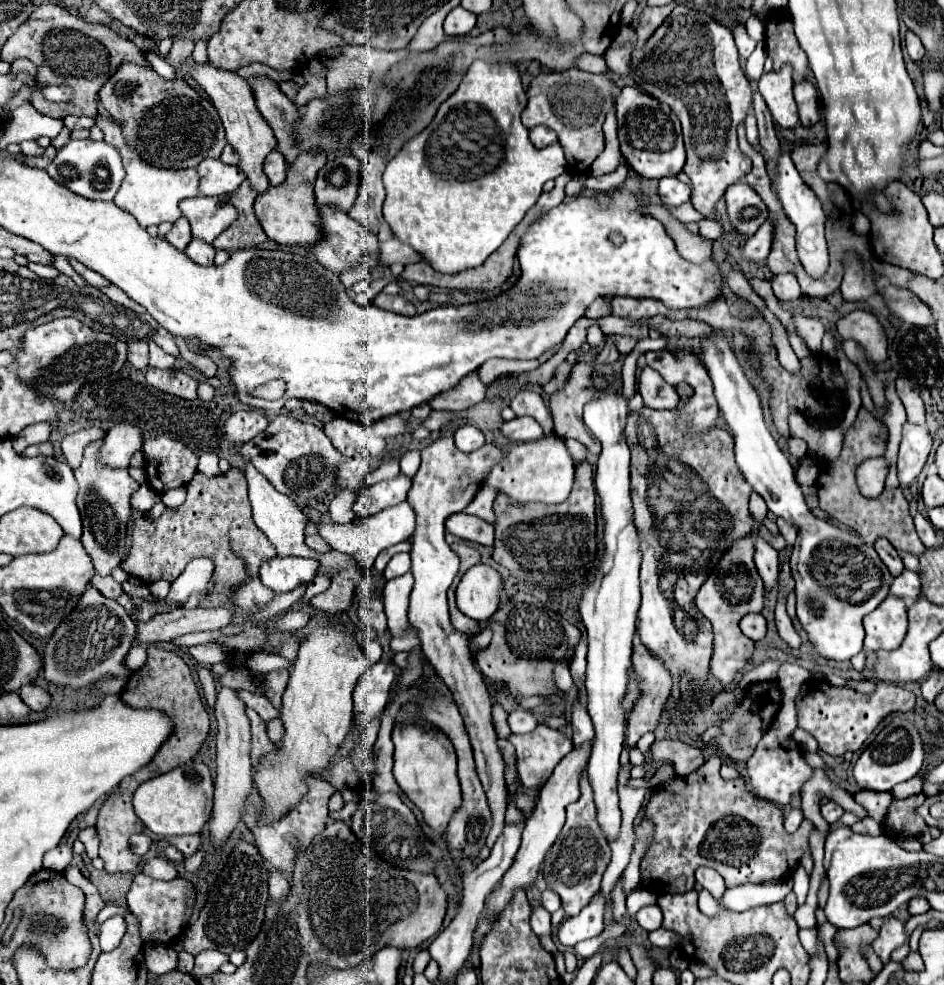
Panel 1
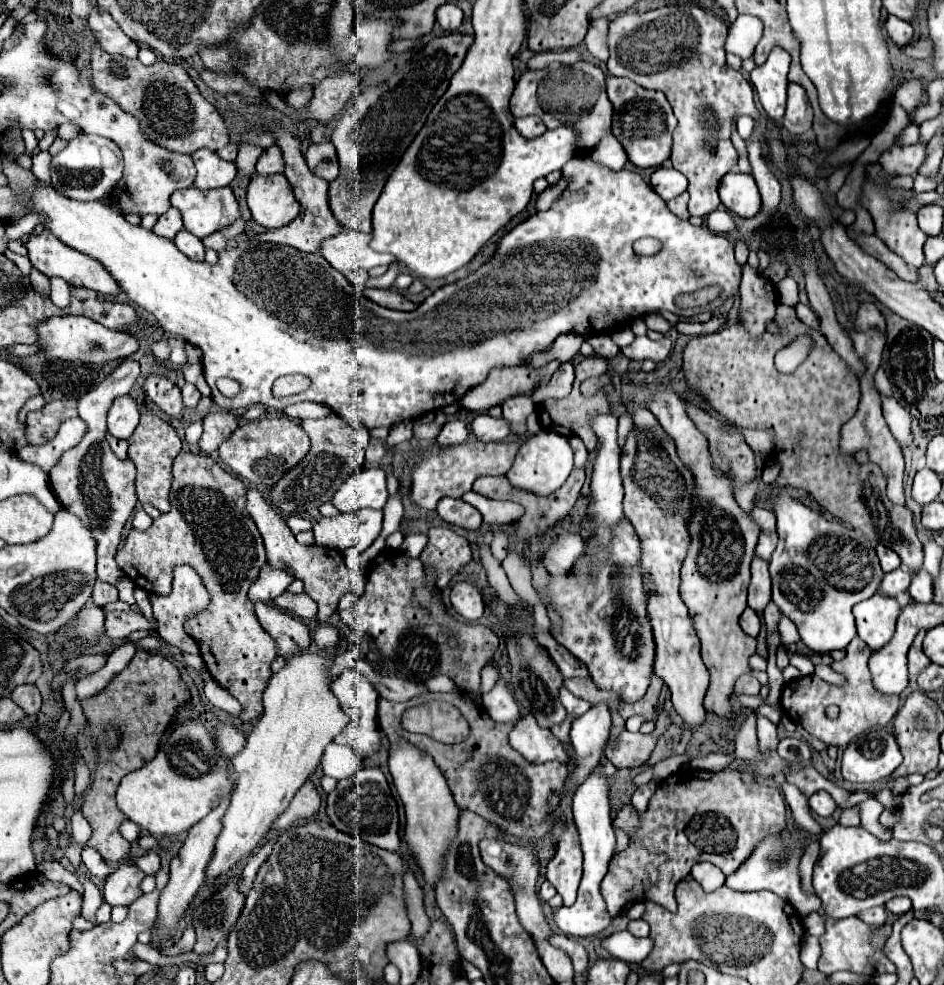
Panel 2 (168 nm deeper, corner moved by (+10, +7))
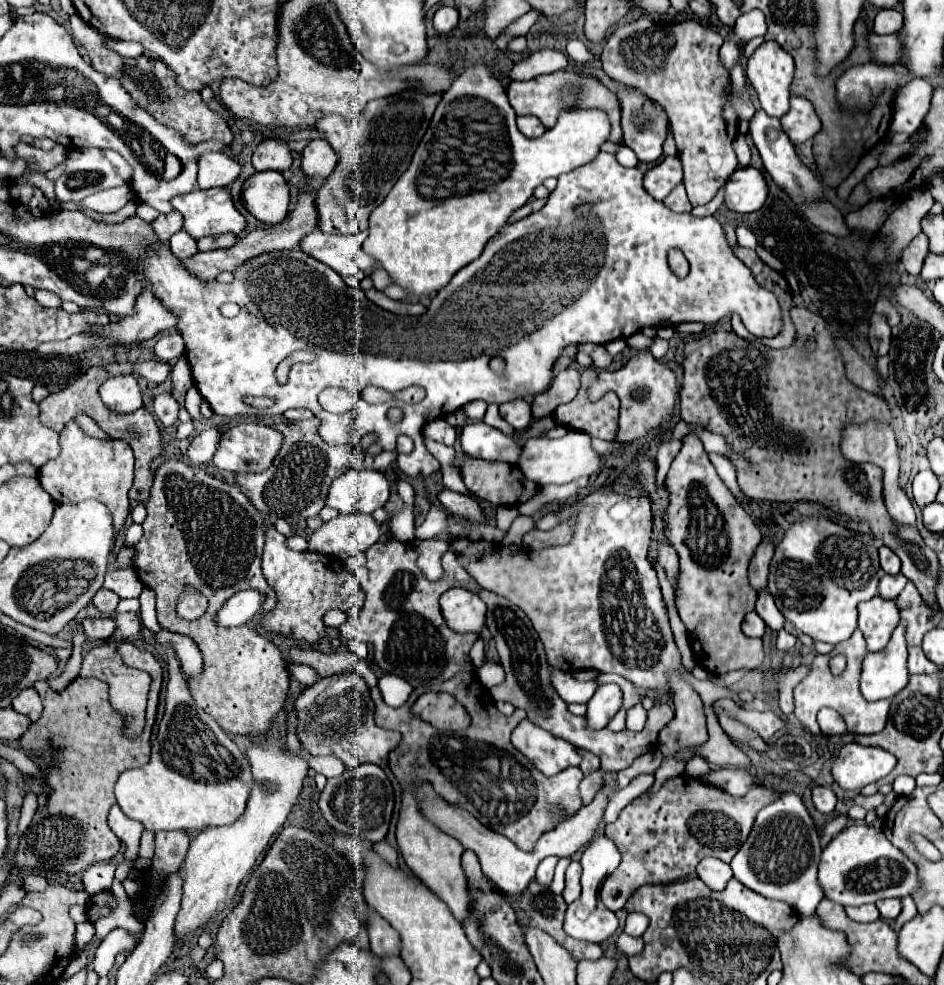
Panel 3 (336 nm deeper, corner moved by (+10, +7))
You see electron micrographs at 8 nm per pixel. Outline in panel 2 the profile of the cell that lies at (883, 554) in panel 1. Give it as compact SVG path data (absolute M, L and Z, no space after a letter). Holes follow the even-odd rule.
M877 545L877 555L879 555L881 567L883 567L885 573L889 573L889 571L893 571L893 569L897 569L901 565L899 555L895 551L891 551L889 547L885 547L885 545Z

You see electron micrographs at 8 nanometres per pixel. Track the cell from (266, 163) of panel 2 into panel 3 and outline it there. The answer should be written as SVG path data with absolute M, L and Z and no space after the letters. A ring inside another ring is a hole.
M265 139L253 151L255 171L285 171L291 167L291 151L279 139Z

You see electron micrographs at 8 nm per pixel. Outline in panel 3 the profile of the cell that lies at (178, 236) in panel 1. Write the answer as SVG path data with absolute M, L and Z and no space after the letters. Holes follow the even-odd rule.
M171 211L167 215L159 215L153 223L151 223L155 235L161 239L161 241L169 241L173 233L181 231L183 229L183 215L179 215L177 211Z

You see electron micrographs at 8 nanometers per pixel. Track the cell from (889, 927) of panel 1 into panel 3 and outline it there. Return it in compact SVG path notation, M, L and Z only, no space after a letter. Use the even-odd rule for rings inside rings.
M869 903L867 907L845 907L845 911L853 921L875 921L875 919L879 919L879 911L873 903Z

